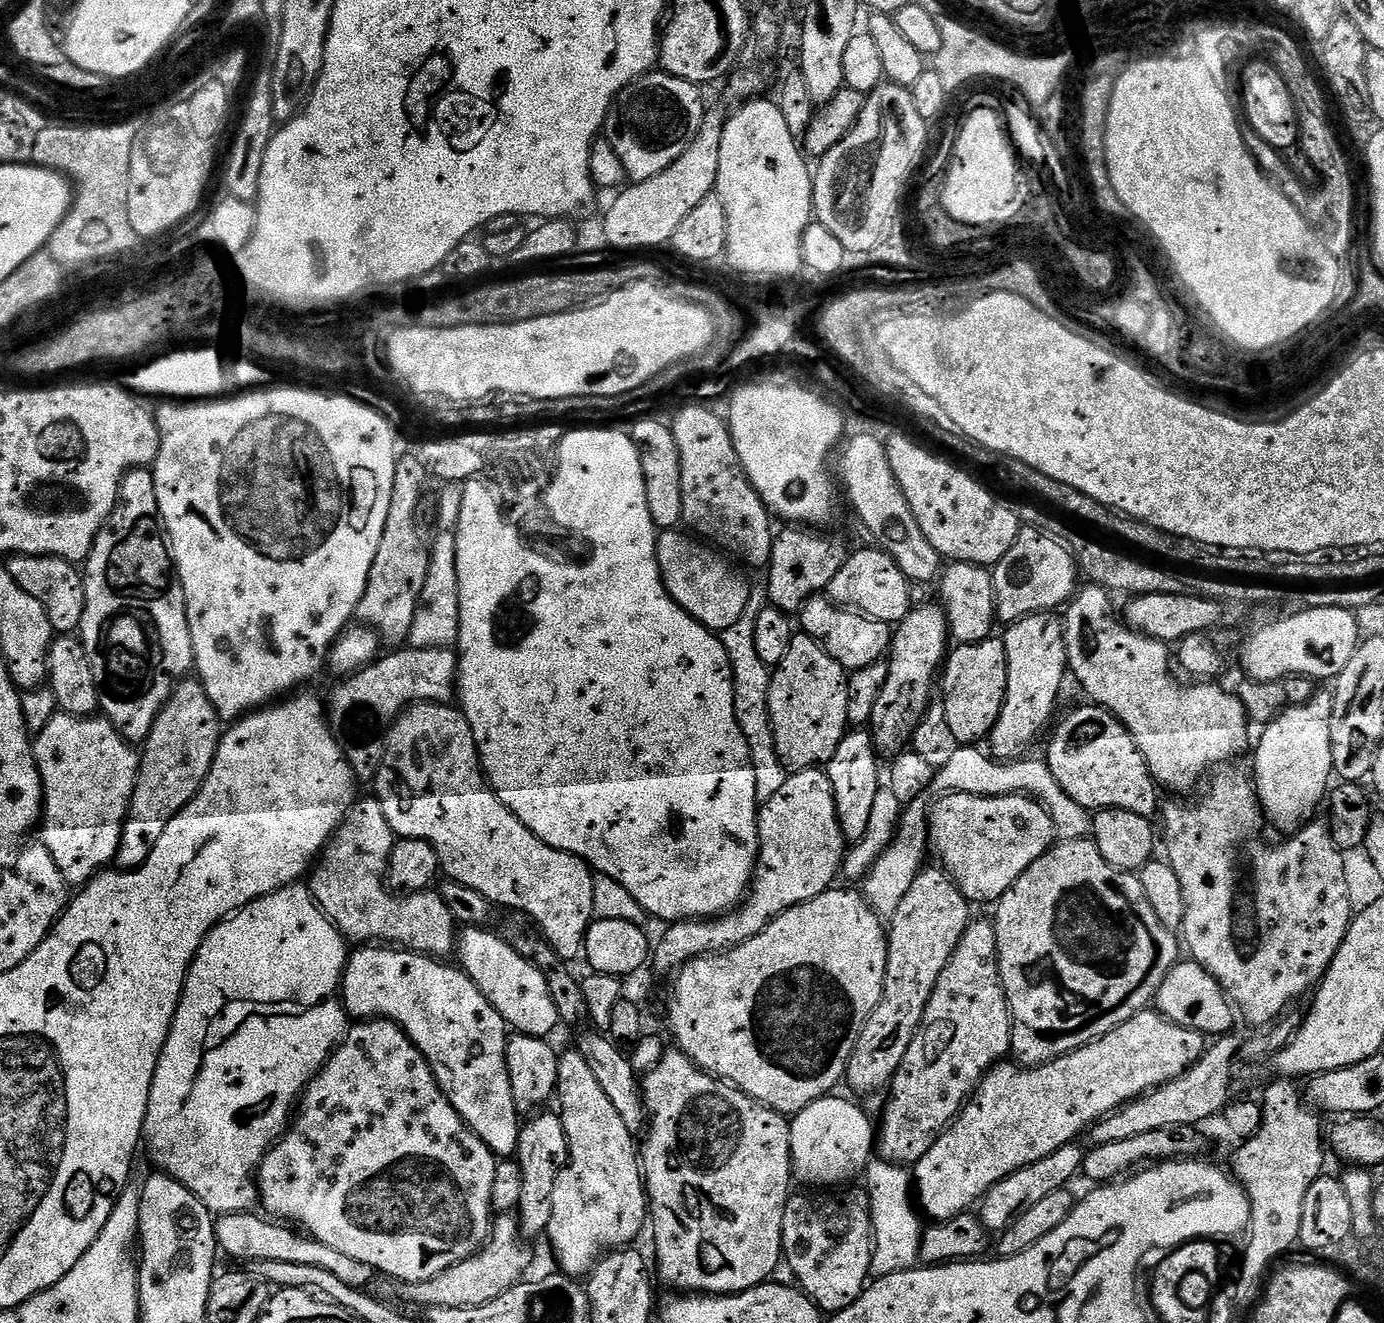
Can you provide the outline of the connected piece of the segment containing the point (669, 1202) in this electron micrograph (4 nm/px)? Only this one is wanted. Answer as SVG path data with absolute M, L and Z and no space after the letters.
M679 1050L665 1051L664 1057L660 1059L658 1064L654 1066L654 1070L643 1073L642 1076L642 1095L644 1097L644 1111L646 1113L646 1135L642 1140L642 1172L646 1177L646 1191L648 1194L648 1202L650 1205L650 1232L652 1228L652 1240L656 1243L656 1264L654 1260L654 1268L660 1271L660 1276L669 1284L669 1289L675 1290L680 1294L711 1294L714 1296L731 1296L734 1292L745 1292L750 1290L754 1286L765 1283L769 1279L768 1276L776 1267L781 1267L782 1253L784 1251L784 1239L782 1238L782 1230L784 1229L784 1211L788 1205L788 1198L790 1195L790 1189L788 1187L794 1184L794 1177L792 1171L792 1154L791 1154L791 1126L790 1120L783 1112L775 1112L772 1108L768 1108L765 1104L758 1103L753 1096L747 1096L740 1088L734 1084L728 1083L726 1080L721 1080L719 1076L705 1072L696 1067L696 1063L685 1056L683 1052Z

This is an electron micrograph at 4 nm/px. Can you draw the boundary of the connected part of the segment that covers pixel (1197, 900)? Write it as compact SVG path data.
M1231 768L1217 771L1211 777L1212 785L1197 800L1192 800L1189 804L1165 803L1163 805L1164 840L1168 843L1166 859L1172 865L1174 874L1178 874L1184 891L1186 914L1182 925L1182 940L1186 945L1187 955L1189 952L1192 955L1189 957L1195 963L1202 965L1224 987L1224 993L1228 995L1241 1021L1256 1024L1252 1026L1268 1026L1279 1021L1287 1013L1284 1011L1287 1010L1288 1004L1294 1003L1299 996L1306 995L1307 997L1323 980L1330 962L1334 962L1334 954L1338 954L1338 946L1342 946L1342 938L1346 938L1346 930L1352 924L1354 907L1352 908L1352 896L1348 893L1348 872L1344 869L1345 853L1332 840L1331 827L1325 821L1323 824L1319 818L1316 818L1305 823L1299 832L1293 832L1287 838L1281 839L1284 840L1281 844L1271 844L1264 837L1266 817L1260 806L1260 800L1256 796L1253 777L1249 773L1247 776L1240 768Z

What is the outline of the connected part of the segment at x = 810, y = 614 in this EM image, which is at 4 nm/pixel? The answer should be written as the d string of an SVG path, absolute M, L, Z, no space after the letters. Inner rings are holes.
M827 595L812 596L801 606L798 619L803 635L814 638L849 673L857 672L862 666L868 666L889 655L892 646L893 625L883 624L881 620L873 620L871 616L849 610L839 604L832 603Z

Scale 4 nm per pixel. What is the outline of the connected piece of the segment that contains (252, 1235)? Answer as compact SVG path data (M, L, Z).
M251 1211L234 1212L225 1216L217 1215L215 1217L216 1246L223 1255L225 1252L230 1259L246 1260L248 1264L256 1264L258 1262L294 1262L294 1266L318 1266L321 1270L330 1270L330 1274L335 1274L340 1281L346 1282L346 1286L362 1289L369 1287L368 1283L371 1282L372 1276L374 1277L374 1270L370 1266L366 1266L366 1262L358 1262L358 1258L349 1258L349 1256L342 1254L339 1250L333 1250L330 1246L312 1239L311 1236L301 1234L295 1227L285 1226L283 1223L277 1222L267 1215L256 1215L255 1211Z

